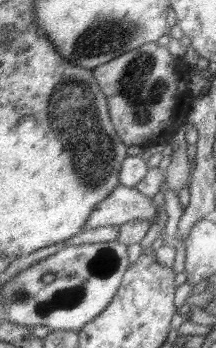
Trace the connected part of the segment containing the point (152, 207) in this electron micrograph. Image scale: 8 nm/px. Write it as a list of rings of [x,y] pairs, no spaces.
[[[121,184],[105,201],[97,205],[84,229],[122,226],[133,219],[153,222],[155,215],[157,215],[157,203],[153,196],[141,193],[136,187]]]

